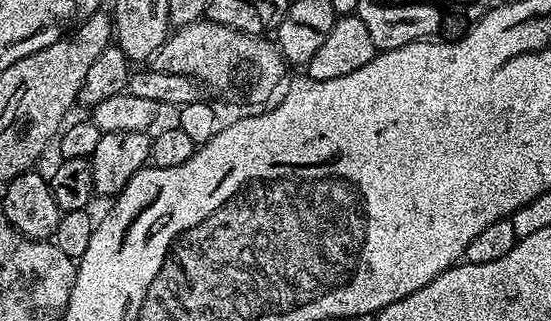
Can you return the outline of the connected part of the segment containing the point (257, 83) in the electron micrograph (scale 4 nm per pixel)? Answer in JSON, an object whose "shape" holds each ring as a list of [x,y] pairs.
{"shape":[[[206,18],[174,29],[149,64],[159,72],[181,74],[200,85],[208,84],[223,100],[232,100],[235,104],[259,104],[255,106],[266,105],[266,100],[275,91],[280,91],[279,83],[285,69],[283,54],[274,39],[221,26]]]}

